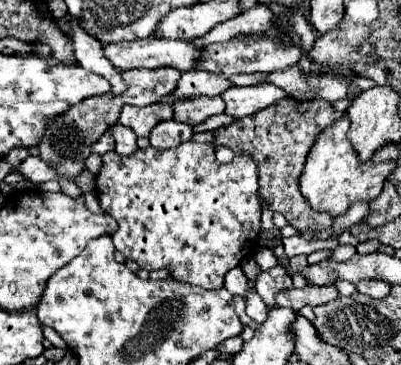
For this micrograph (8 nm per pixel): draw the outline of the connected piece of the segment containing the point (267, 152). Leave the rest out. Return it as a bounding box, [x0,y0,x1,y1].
[216,99,342,231]

